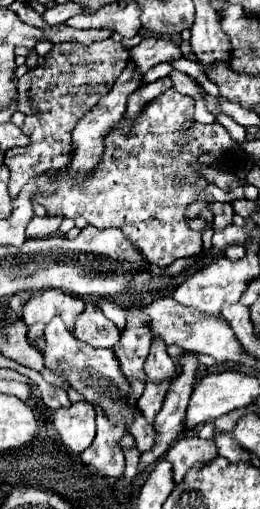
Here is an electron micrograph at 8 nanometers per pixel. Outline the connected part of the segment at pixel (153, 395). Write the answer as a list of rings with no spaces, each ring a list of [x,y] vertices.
[[[150,378],[146,380],[146,386],[144,386],[144,394],[140,396],[138,400],[138,406],[142,410],[144,416],[148,416],[150,420],[154,420],[154,416],[160,412],[162,408],[162,402],[164,402],[164,396],[170,388],[170,382],[160,382],[160,384],[154,384]]]

